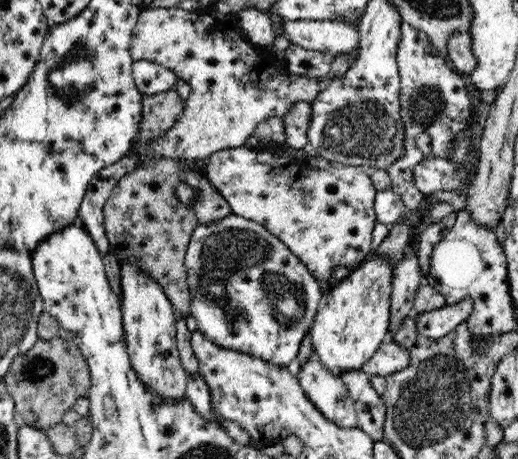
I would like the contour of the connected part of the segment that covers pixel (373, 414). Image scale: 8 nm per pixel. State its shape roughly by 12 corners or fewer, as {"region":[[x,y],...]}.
{"region":[[362,369],[340,377],[354,400],[357,428],[383,441],[385,409]]}

